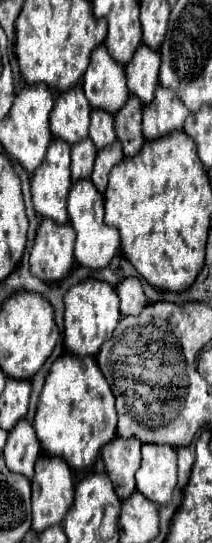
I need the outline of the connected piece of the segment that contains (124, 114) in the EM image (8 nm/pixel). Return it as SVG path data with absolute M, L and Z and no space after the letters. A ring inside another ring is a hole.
M129 96L127 104L115 114L115 130L123 144L125 156L135 156L143 144L145 138L141 134L141 102L137 96Z

